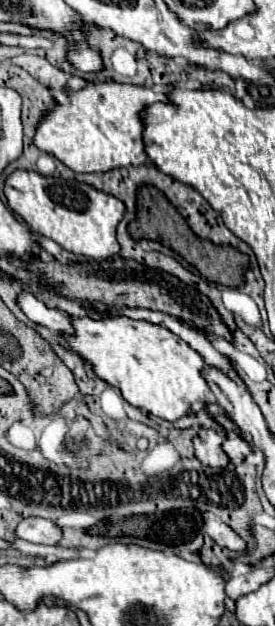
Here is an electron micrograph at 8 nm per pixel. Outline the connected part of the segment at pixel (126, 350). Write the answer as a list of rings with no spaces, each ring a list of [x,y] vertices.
[[[126,316],[104,320],[72,318],[72,324],[76,334],[62,336],[66,346],[90,362],[96,376],[120,388],[126,402],[134,408],[144,408],[152,416],[176,422],[178,418],[192,414],[196,402],[208,404],[210,386],[202,376],[206,366],[202,356],[170,330]]]

